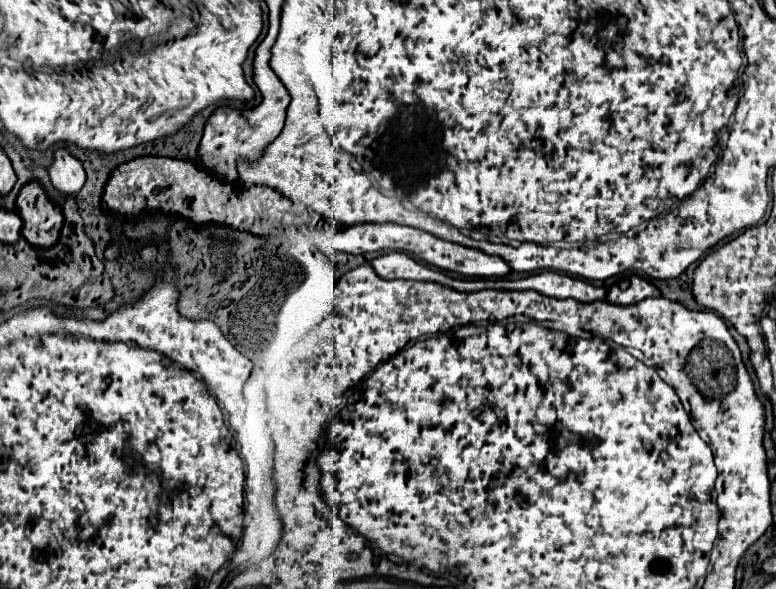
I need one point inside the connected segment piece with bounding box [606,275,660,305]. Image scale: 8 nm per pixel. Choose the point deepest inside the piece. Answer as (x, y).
(639, 289)

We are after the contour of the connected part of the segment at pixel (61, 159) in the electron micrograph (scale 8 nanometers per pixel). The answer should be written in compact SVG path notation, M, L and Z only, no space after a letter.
M56 149L54 161L48 167L52 185L64 195L78 193L86 181L86 173L82 161L76 159L68 149Z

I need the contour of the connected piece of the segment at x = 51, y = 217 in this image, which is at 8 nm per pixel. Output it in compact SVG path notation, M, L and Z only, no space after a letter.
M38 181L24 185L16 197L16 211L22 217L22 235L30 245L52 247L64 225L60 207L54 205Z

